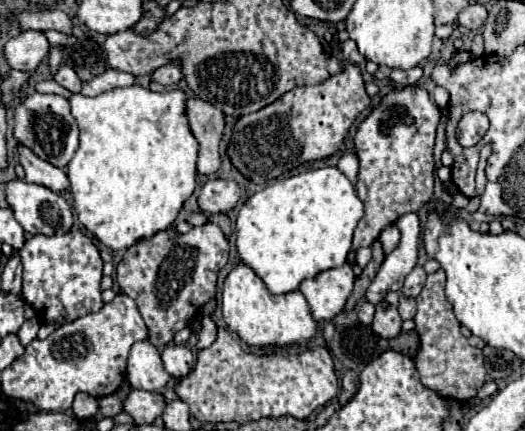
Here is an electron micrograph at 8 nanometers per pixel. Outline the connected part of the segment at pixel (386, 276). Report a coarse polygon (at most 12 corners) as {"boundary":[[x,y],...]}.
{"boundary":[[415,213],[397,223],[401,241],[369,285],[373,305],[399,291],[419,255],[421,223]]}

